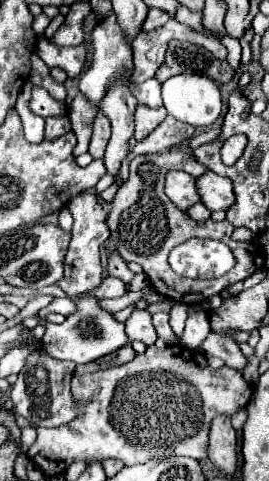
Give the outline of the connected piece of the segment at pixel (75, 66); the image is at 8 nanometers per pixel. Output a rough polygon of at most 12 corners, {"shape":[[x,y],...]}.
{"shape":[[40,39],[37,54],[75,78],[83,72],[89,44],[59,48]]}

